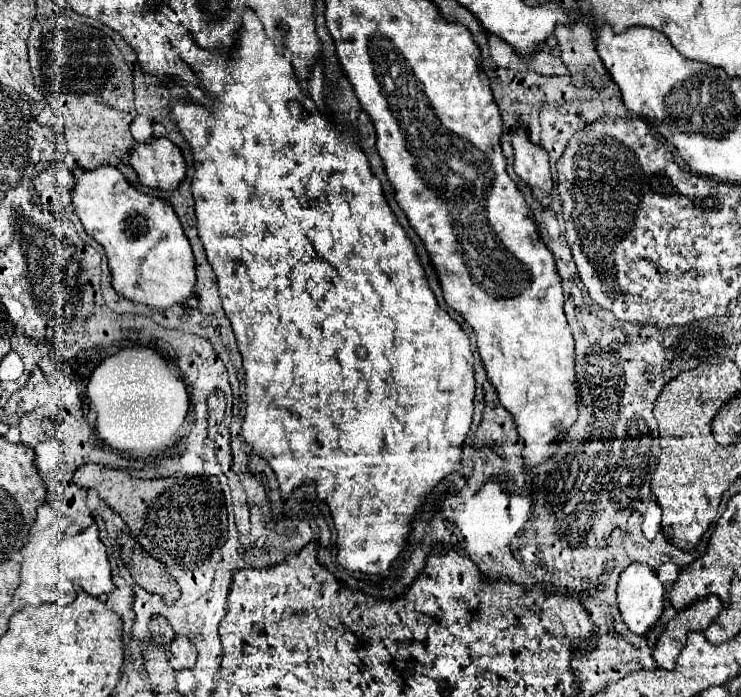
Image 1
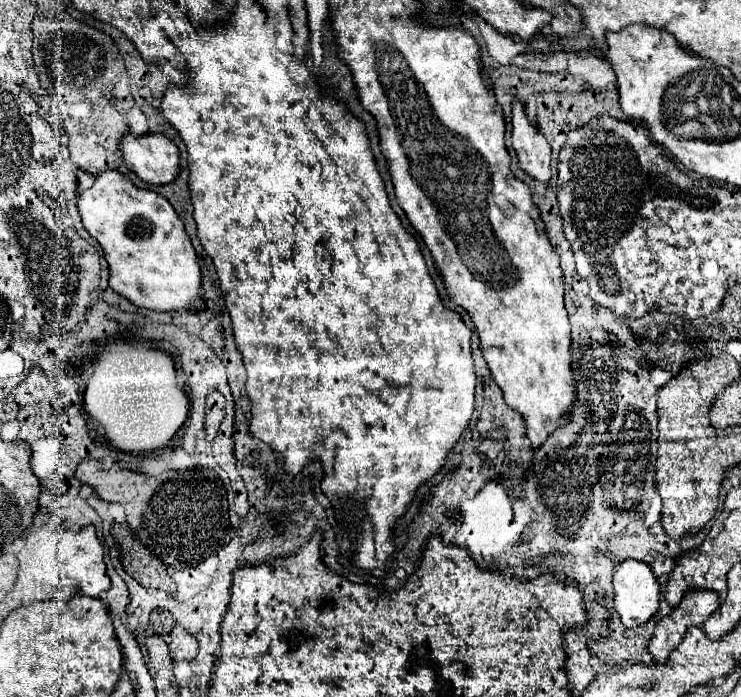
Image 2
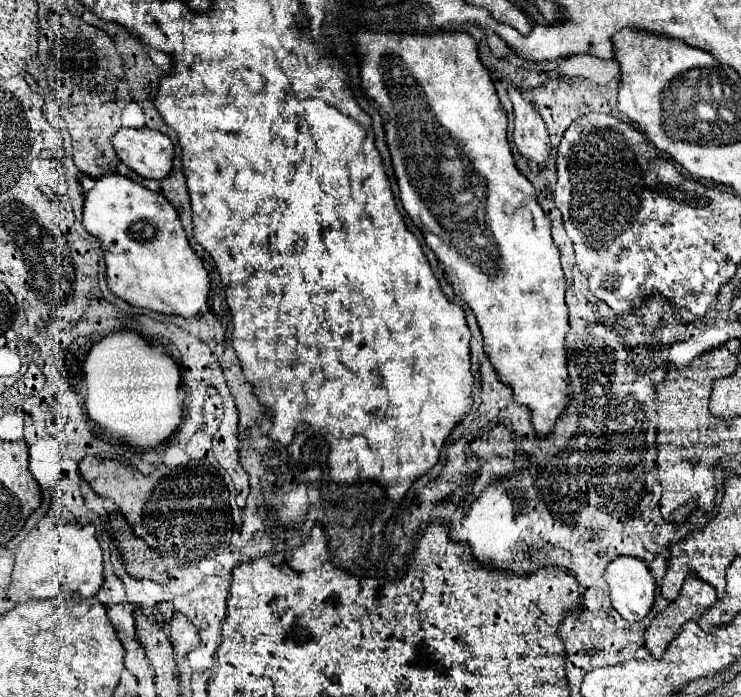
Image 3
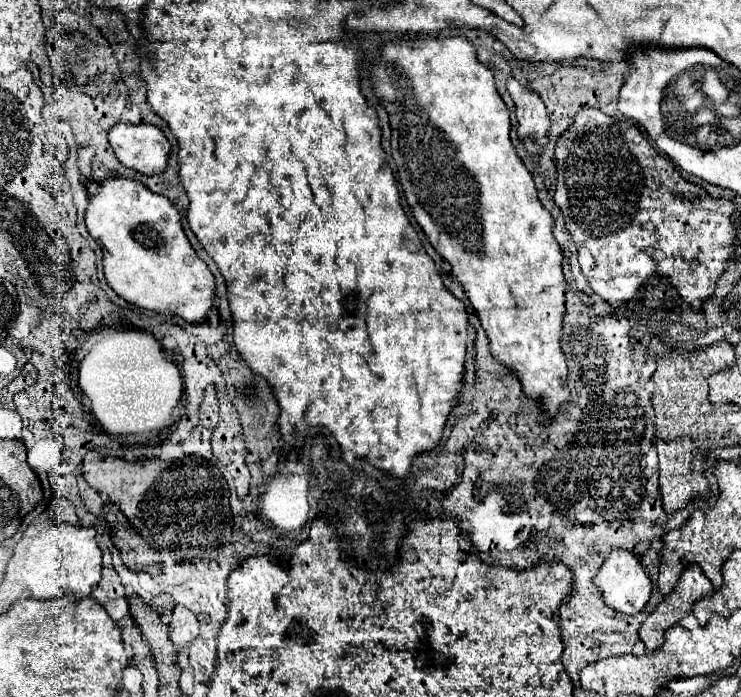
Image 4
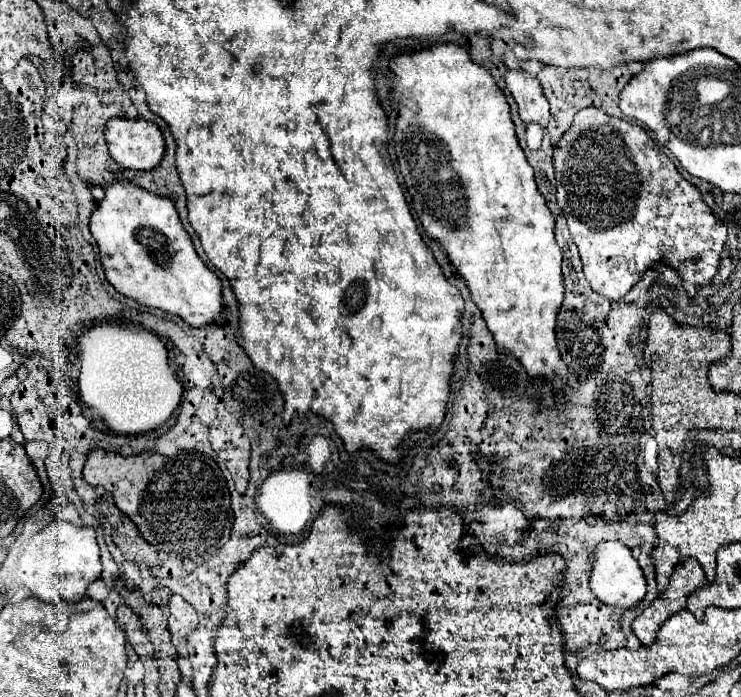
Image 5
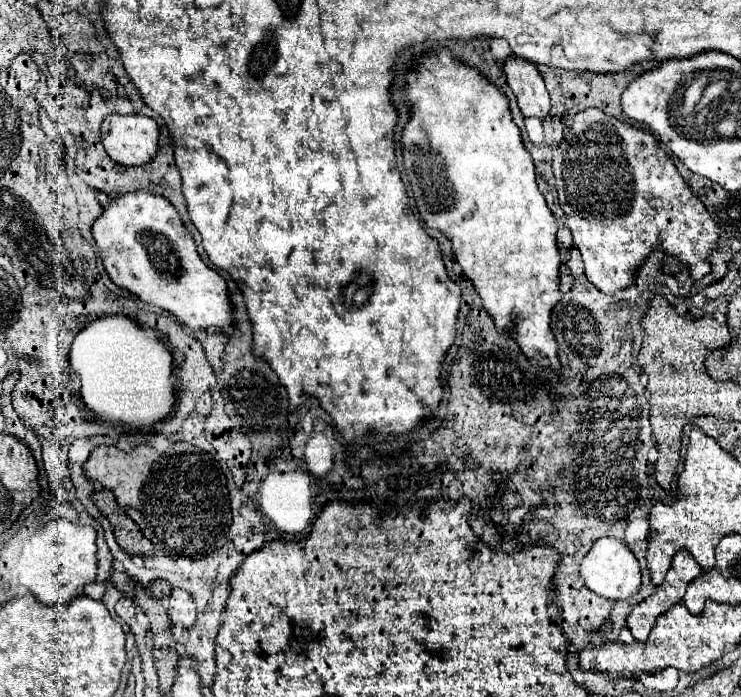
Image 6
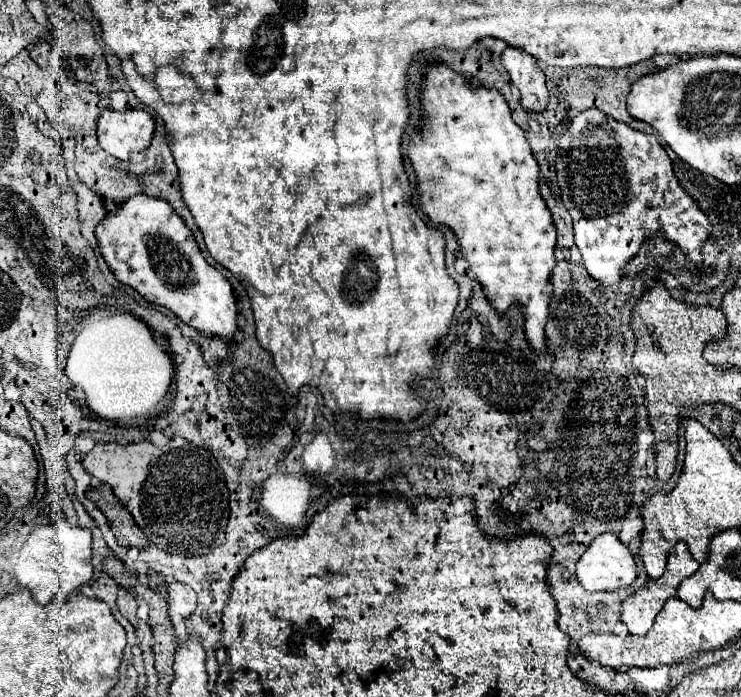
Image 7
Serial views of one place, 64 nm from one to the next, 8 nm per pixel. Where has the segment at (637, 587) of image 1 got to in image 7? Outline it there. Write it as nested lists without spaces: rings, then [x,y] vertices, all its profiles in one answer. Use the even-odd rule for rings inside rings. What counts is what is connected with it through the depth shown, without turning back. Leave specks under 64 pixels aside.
[[[600,534],[598,538],[592,540],[592,544],[588,546],[588,550],[582,554],[582,558],[578,560],[576,566],[576,576],[582,582],[582,586],[590,592],[614,592],[620,588],[626,588],[630,584],[634,584],[636,580],[636,562],[634,556],[630,554],[630,550],[618,540],[616,534]]]

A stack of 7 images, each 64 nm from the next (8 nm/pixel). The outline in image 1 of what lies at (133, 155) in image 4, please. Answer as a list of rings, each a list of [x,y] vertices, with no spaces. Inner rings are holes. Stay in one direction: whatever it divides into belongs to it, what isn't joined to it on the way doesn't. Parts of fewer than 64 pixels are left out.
[[[156,138],[148,144],[136,144],[130,150],[130,164],[142,186],[172,192],[186,176],[186,162],[180,148],[168,138]]]

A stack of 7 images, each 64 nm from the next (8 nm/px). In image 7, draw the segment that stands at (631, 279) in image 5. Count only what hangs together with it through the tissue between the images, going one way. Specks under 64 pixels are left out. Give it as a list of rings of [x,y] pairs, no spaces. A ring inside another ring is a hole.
[[[598,108],[580,112],[568,132],[558,142],[556,156],[556,174],[560,184],[562,204],[572,216],[574,224],[574,242],[582,252],[588,274],[604,286],[612,286],[626,276],[626,264],[638,254],[640,246],[648,238],[662,238],[676,244],[698,270],[704,270],[702,264],[702,244],[712,236],[712,224],[708,216],[696,206],[686,190],[680,186],[672,160],[658,142],[656,136],[648,136],[630,128],[624,122],[618,122]]]

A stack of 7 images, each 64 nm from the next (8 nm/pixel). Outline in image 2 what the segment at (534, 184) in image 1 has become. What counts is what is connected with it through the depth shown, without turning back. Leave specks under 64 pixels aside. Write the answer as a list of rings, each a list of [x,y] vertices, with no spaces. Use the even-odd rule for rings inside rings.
[[[514,102],[512,110],[512,146],[518,156],[518,166],[532,180],[548,184],[550,180],[550,146],[544,134],[530,124],[526,110],[520,102]]]

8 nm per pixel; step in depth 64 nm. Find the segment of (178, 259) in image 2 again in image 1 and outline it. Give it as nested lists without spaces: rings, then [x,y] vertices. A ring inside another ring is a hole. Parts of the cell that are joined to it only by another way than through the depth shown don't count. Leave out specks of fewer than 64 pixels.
[[[104,164],[86,170],[76,180],[72,206],[88,236],[106,250],[112,286],[120,296],[154,308],[170,308],[182,304],[194,292],[194,254],[178,216],[166,200],[138,192],[118,168]]]

